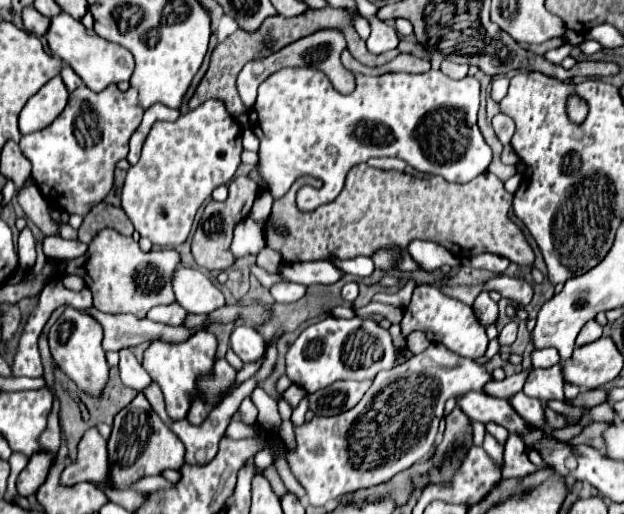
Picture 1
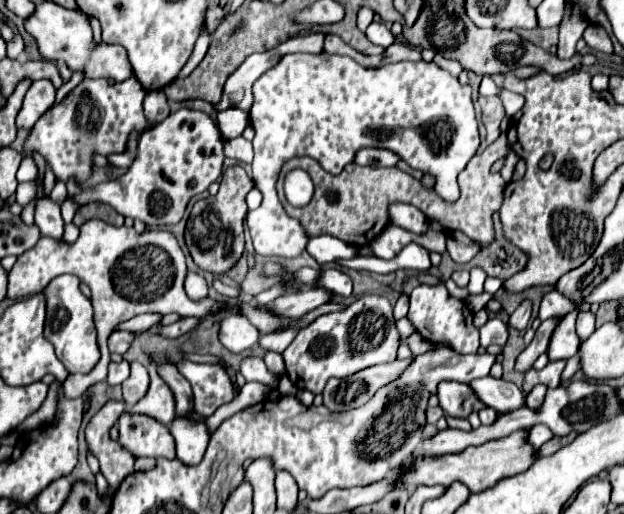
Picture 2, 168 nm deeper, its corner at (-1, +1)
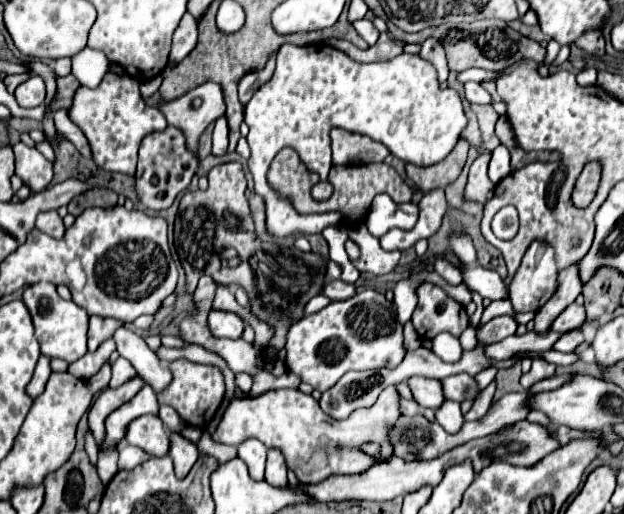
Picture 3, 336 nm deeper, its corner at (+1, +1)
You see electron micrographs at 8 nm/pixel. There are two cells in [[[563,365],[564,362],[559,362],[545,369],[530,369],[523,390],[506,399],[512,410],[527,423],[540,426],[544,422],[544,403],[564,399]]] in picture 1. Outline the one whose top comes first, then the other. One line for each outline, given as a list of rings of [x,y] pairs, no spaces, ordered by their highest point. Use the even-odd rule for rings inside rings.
[[[559,362],[545,369],[530,369],[522,392],[525,393],[525,396],[539,399],[544,403],[551,399],[563,400],[563,365],[564,362]]]
[[[522,391],[512,394],[506,400],[512,410],[515,410],[517,415],[520,415],[527,423],[540,426],[544,422],[544,402],[541,400],[527,397]]]

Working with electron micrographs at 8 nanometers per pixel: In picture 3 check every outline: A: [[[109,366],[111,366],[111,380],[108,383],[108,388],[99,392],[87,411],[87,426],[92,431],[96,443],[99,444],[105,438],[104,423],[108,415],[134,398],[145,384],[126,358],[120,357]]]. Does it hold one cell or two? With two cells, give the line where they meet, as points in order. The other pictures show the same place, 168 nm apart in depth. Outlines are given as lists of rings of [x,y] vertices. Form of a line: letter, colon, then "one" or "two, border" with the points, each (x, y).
A: two, border (136, 375), (134, 374), (116, 387), (108, 388)

